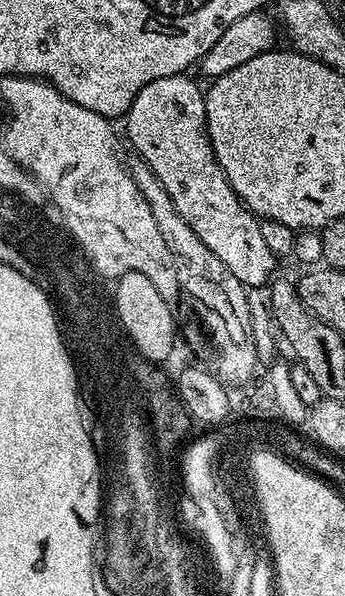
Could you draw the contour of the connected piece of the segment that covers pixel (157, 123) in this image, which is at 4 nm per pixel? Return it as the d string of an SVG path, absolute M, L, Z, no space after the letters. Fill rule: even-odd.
M180 74L177 76L170 76L169 78L157 78L157 82L149 82L149 86L145 86L140 92L133 98L133 106L128 110L125 117L125 123L127 123L127 140L136 148L138 159L143 160L153 170L153 174L161 182L161 186L165 188L165 191L173 200L173 206L176 207L177 214L181 216L188 224L188 227L193 230L194 234L197 234L197 238L201 240L209 248L210 253L214 255L237 278L239 282L243 284L245 289L252 290L252 288L259 288L268 283L269 277L276 271L275 263L277 263L277 257L270 252L269 248L265 246L264 236L261 234L261 220L255 213L250 212L237 198L237 194L233 190L233 186L229 186L229 182L225 178L225 174L221 170L221 166L217 162L217 158L213 154L213 146L211 145L211 139L207 133L207 111L205 110L205 102L207 97L204 89L198 88L193 81L190 80L190 75Z

